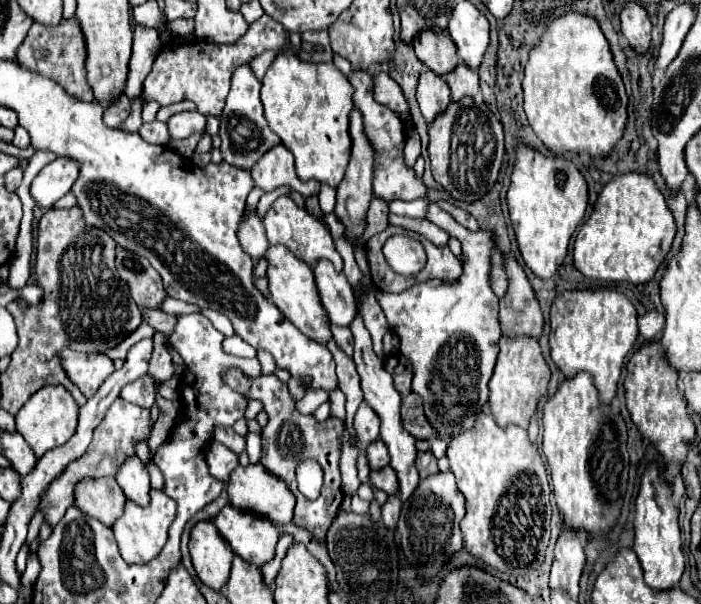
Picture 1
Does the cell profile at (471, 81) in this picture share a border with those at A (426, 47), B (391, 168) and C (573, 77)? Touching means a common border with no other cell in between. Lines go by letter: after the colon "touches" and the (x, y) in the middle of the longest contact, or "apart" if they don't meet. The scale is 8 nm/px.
A: touches (452, 70)
B: apart
C: apart

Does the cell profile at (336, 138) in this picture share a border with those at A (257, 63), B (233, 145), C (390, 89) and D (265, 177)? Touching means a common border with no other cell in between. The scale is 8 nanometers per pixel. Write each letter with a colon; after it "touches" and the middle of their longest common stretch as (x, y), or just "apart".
A: touches (269, 66)
B: touches (265, 117)
C: apart
D: touches (295, 169)

